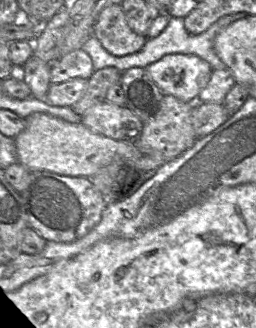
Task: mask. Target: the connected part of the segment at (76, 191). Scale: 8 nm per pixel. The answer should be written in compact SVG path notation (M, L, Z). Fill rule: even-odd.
M30 171L30 183L19 195L28 227L46 241L58 243L71 243L83 238L101 221L106 205L102 194L88 178L62 176L48 171Z

